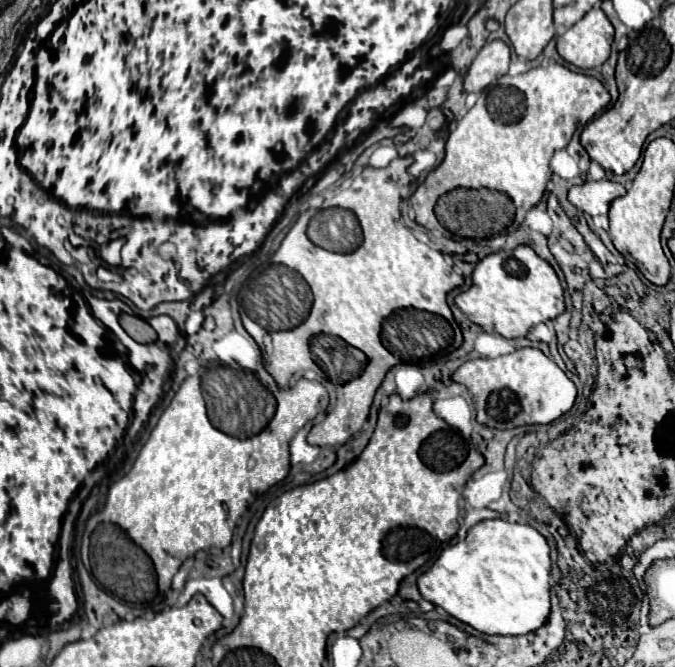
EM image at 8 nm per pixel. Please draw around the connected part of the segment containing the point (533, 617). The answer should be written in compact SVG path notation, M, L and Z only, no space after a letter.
M487 519L473 525L467 537L441 551L429 571L419 575L417 587L423 599L443 607L451 617L471 625L487 635L527 635L549 621L551 613L551 549L547 539L533 527L509 523L505 519Z

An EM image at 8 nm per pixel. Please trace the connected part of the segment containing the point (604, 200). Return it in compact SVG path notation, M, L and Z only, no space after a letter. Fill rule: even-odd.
M601 179L601 181L585 181L581 185L575 185L569 189L569 201L583 213L595 217L595 215L607 215L607 209L613 199L625 195L625 187L621 183Z

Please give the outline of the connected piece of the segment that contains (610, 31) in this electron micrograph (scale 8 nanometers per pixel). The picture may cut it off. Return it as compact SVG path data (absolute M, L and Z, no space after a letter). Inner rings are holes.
M593 7L583 19L557 39L559 55L579 69L601 67L611 55L615 29L601 7Z

